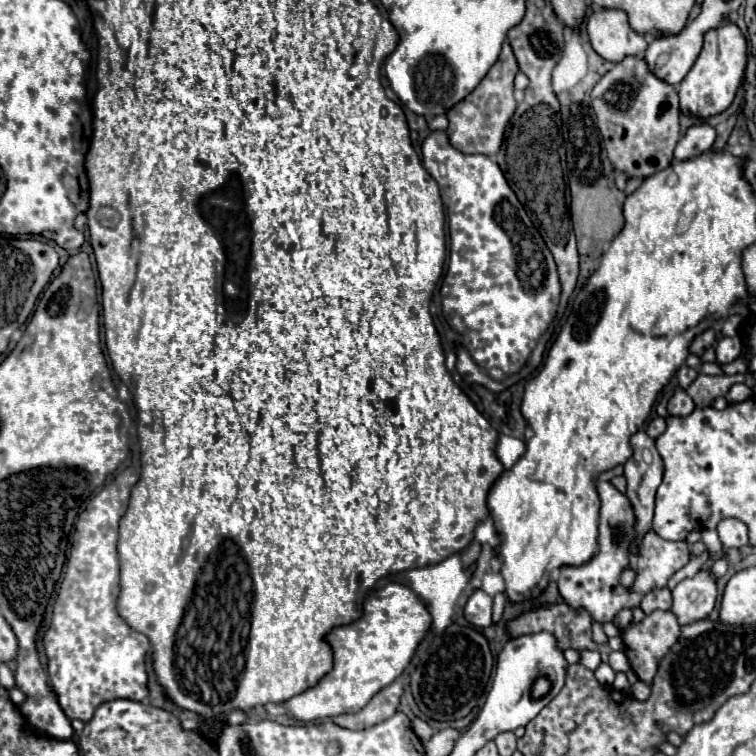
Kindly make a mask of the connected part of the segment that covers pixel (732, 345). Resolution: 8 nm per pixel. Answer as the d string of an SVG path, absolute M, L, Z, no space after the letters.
M724 337L716 345L716 359L718 359L720 365L732 363L740 353L742 353L742 341L740 341L740 337Z

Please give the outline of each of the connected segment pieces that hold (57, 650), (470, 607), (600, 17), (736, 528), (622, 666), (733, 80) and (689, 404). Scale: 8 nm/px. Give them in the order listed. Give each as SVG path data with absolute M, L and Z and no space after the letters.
M124 469L114 477L110 485L106 485L80 513L74 525L72 551L66 561L66 571L62 579L62 587L52 611L52 623L44 633L46 657L48 657L48 677L54 693L58 695L58 703L70 719L88 721L92 719L96 707L110 699L134 699L142 701L148 697L148 677L144 667L144 657L148 651L148 639L142 633L132 631L116 611L116 599L120 593L118 587L118 521L124 515L130 499L130 489L138 481L138 473L132 469Z
M476 589L464 607L464 617L474 627L480 627L480 629L490 627L490 623L492 623L492 597L488 593L484 593L482 589Z
M620 9L594 11L588 19L588 37L594 51L610 63L620 63L628 55L642 55L648 47L646 39L630 29L626 13Z
M722 519L716 527L718 537L724 547L746 547L748 545L748 529L738 519Z
M612 651L608 663L610 663L610 667L612 667L614 671L626 673L626 671L630 669L630 663L628 663L628 657L624 655L624 651Z
M726 23L720 25L704 35L704 47L700 51L700 57L696 59L694 67L688 71L688 75L682 79L678 85L678 95L680 95L680 109L682 113L696 115L700 119L708 119L712 115L722 113L724 109L730 107L730 103L736 97L736 89L740 87L744 79L744 69L746 69L746 39L738 25Z
M676 389L674 395L668 399L668 413L674 417L686 417L696 409L694 401L688 397L684 389Z

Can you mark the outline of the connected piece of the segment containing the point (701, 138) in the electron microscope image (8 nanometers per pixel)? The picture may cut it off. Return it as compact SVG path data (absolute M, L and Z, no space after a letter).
M700 123L700 125L692 125L686 135L678 141L674 157L678 161L686 161L692 157L698 157L706 151L710 151L710 147L716 141L716 129L708 123Z

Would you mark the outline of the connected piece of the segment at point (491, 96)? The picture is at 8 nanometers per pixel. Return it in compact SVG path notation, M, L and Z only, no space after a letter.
M508 41L502 45L502 53L494 67L488 71L488 75L482 79L482 83L460 103L456 103L448 111L448 135L450 143L462 151L462 153L484 153L494 157L496 151L500 151L502 141L504 141L504 131L510 121L510 117L516 111L516 101L514 101L514 77L518 73L518 63L512 53L512 47Z

